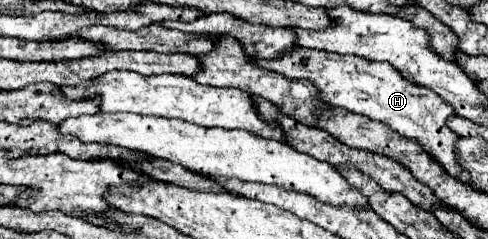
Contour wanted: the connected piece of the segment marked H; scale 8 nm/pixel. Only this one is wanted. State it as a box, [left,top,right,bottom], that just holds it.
[256,48,470,182]

